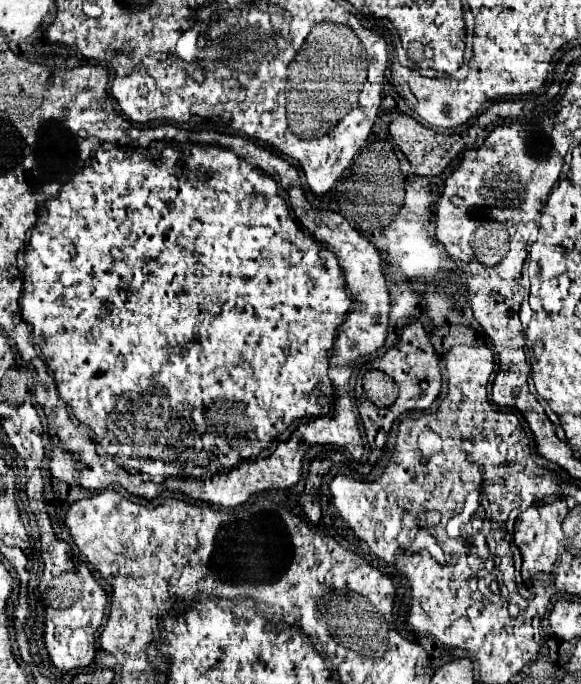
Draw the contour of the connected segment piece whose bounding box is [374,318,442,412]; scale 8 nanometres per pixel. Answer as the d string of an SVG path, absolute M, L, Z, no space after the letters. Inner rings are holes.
M410 318L408 324L400 330L400 338L398 342L382 356L374 360L374 368L386 372L398 386L398 398L394 402L394 406L400 412L406 410L414 410L414 408L430 408L430 404L434 402L434 398L440 392L442 386L442 374L440 374L440 366L434 354L434 348L428 340L428 332L424 328L424 324L420 324L416 318ZM426 380L428 388L422 390L420 382Z

